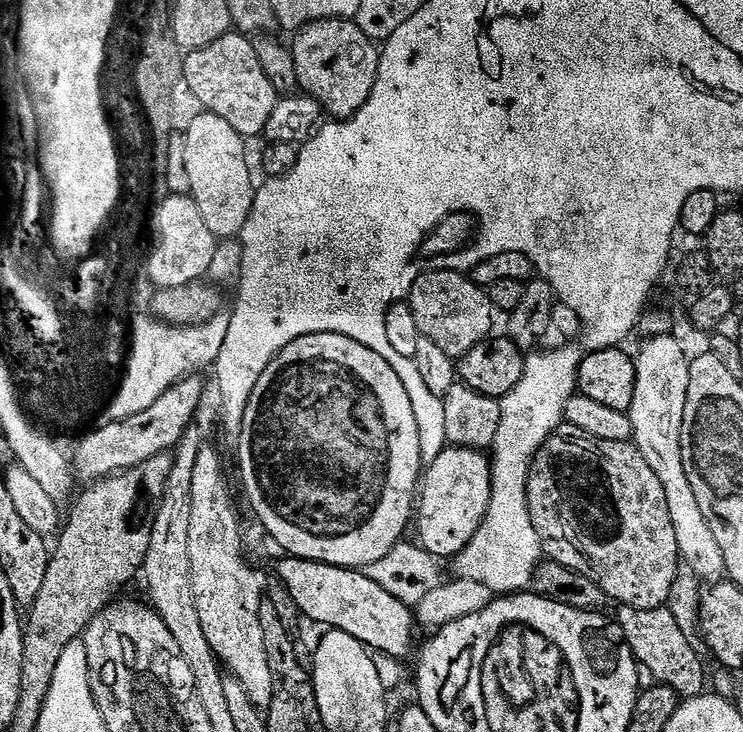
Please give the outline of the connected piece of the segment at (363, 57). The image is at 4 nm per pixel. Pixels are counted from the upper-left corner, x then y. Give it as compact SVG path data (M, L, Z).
M351 19L315 20L306 24L295 33L296 41L290 47L294 54L294 66L298 70L300 88L309 96L313 96L329 117L337 120L349 120L355 112L362 110L374 90L374 82L378 78L381 49L377 41L371 40L359 29Z

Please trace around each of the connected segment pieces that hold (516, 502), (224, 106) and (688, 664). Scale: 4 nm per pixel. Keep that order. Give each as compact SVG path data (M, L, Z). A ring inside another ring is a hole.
M568 342L563 346L565 348L556 348L553 352L533 351L525 359L522 382L518 382L518 386L510 390L510 394L499 397L502 423L498 425L498 438L494 438L490 449L492 498L488 514L478 534L454 558L455 575L459 579L473 579L474 582L484 583L495 594L519 594L531 589L536 568L542 563L544 556L544 547L540 545L538 530L534 530L532 512L528 508L528 475L541 446L565 423L564 411L570 398L577 395L579 368L586 355L585 349L575 348L575 343Z
M233 30L218 38L218 42L210 42L210 46L187 53L184 73L190 90L194 90L206 112L226 118L242 137L259 137L263 133L270 114L274 114L278 94L270 86L270 78L266 78L266 70L262 70L262 62L258 62L258 54L254 54L252 40L247 35Z
M621 605L616 620L623 626L624 636L636 656L637 663L652 672L657 683L670 686L681 697L698 696L707 687L708 676L704 672L705 661L692 648L674 614L669 607L655 608L654 611L638 610L636 607Z

